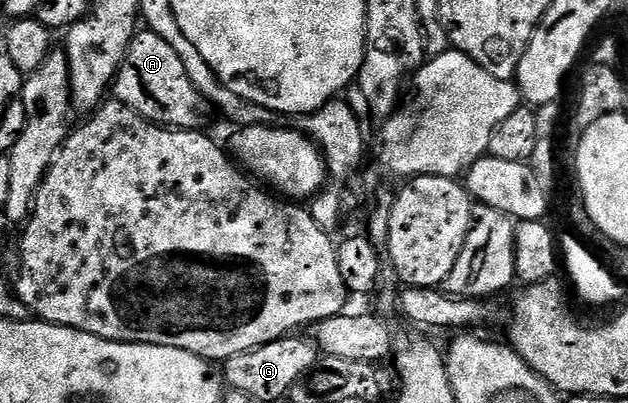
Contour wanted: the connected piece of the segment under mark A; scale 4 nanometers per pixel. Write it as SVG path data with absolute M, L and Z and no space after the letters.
M148 29L138 30L129 42L127 53L111 84L111 91L120 102L137 111L150 123L172 127L179 131L196 131L208 128L211 104L191 83L183 62L175 50L162 37Z

